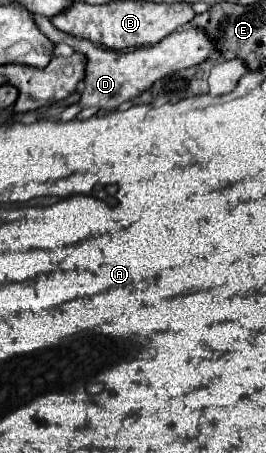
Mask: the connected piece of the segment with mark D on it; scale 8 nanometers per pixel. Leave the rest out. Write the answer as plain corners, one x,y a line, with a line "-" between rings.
187,27
183,31
167,35
163,41
159,41
153,47
141,47
131,53
121,53
121,51
109,51
109,49
99,49
87,39
73,39
73,49
81,55
85,55
87,65
85,65
85,79
83,79
83,95
79,105
83,109
87,107
97,107
99,111
109,111
117,109
123,101
129,101
137,97
139,93
147,91
155,81
187,67
195,67
209,59
211,53
219,51
215,49
215,41
211,37
205,37
203,29
199,27

